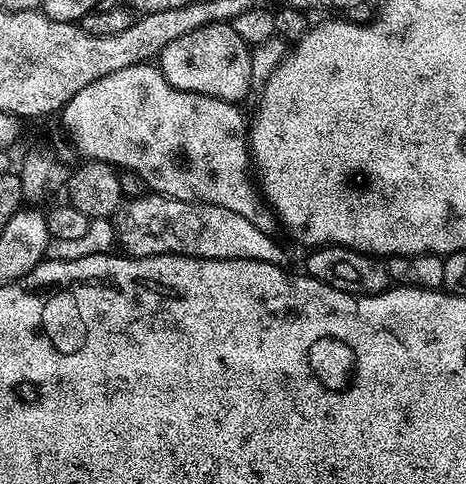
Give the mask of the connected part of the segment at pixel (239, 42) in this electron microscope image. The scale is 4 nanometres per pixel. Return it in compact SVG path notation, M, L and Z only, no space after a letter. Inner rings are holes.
M229 22L209 23L200 29L192 29L192 33L184 33L184 37L176 37L176 41L168 44L162 50L160 66L166 80L176 85L176 89L238 105L252 90L251 50L251 44L246 43Z

